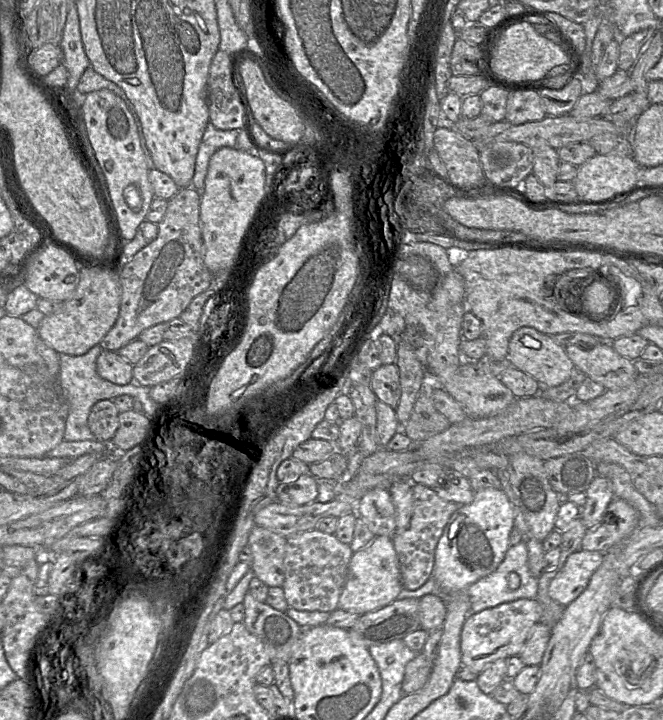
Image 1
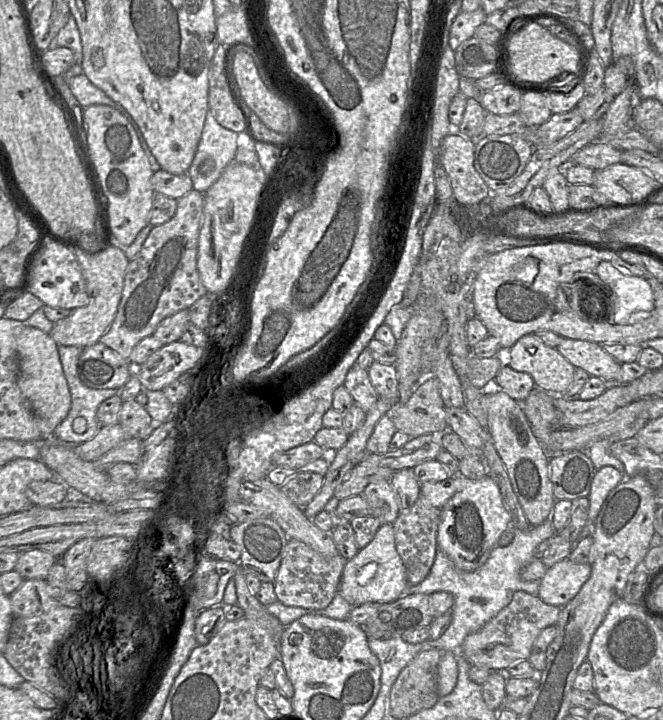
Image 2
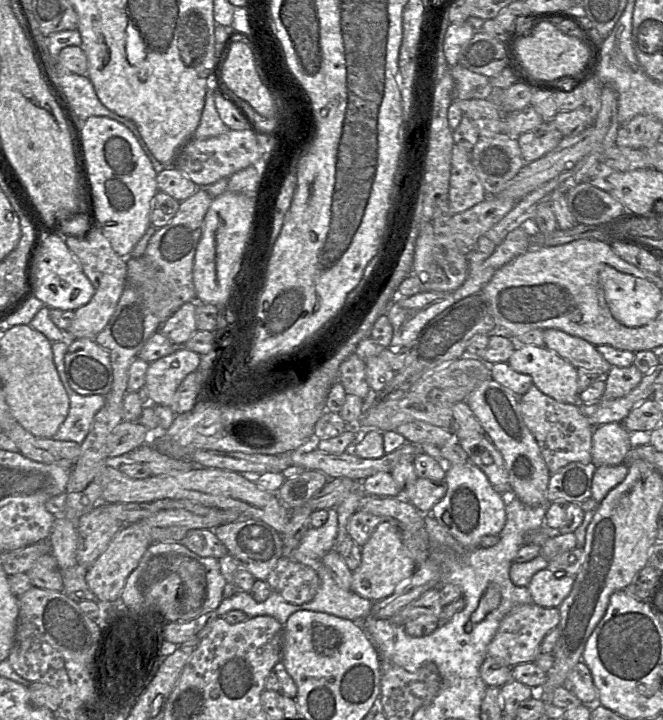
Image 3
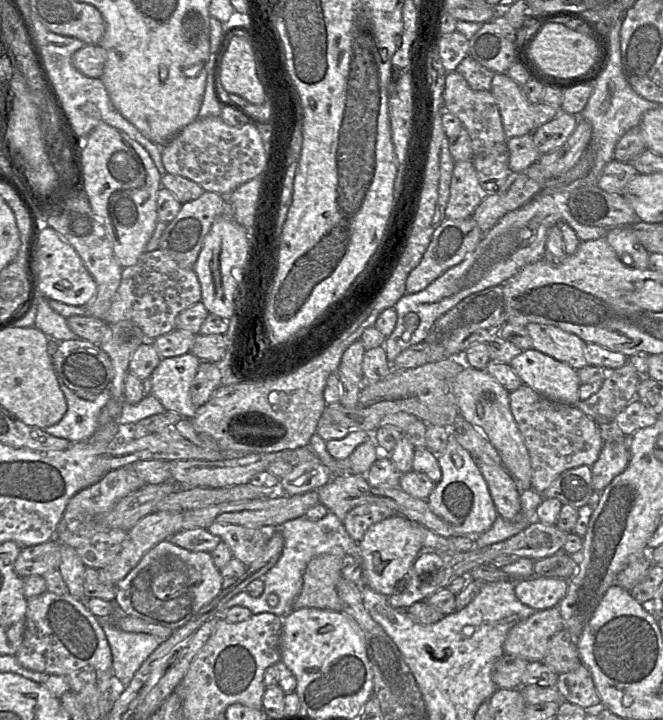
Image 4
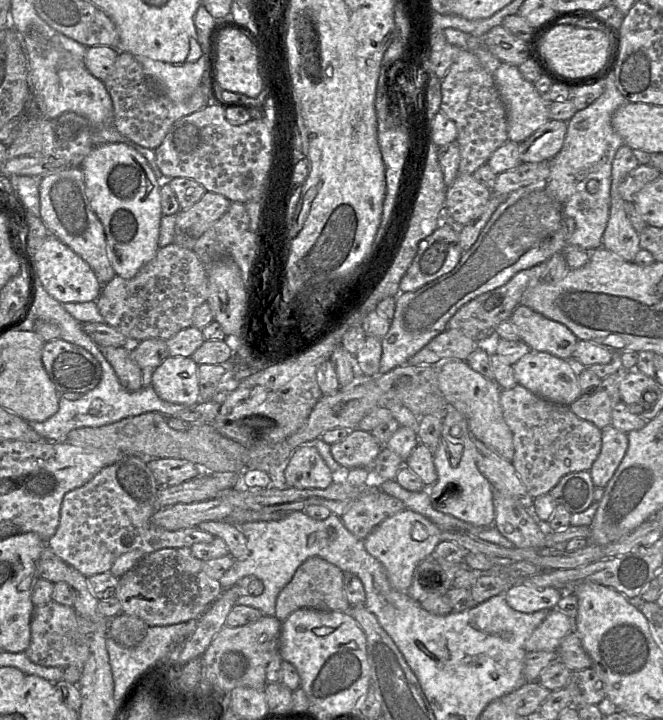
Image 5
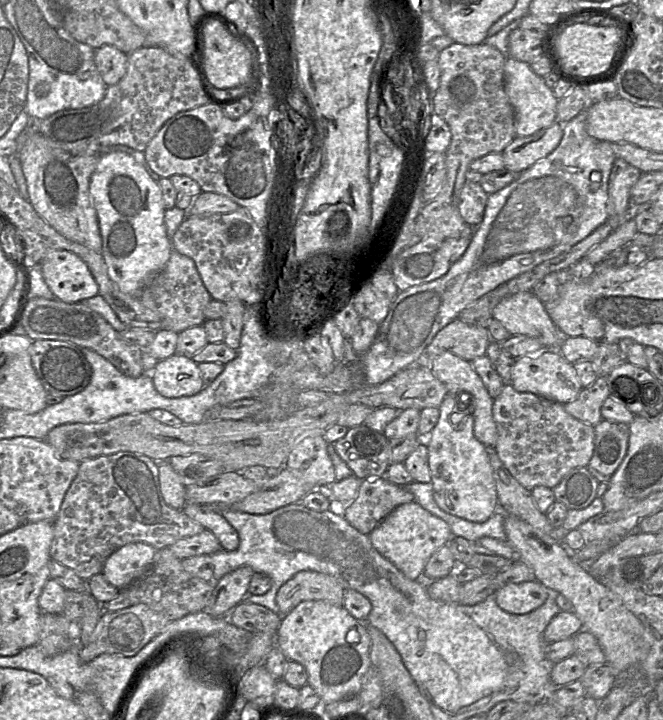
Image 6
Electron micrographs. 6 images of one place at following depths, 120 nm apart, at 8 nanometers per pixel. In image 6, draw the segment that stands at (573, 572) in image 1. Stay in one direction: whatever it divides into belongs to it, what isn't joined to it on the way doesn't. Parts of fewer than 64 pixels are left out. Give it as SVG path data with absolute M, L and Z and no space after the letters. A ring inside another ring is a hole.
M539 581L509 584L495 592L495 600L503 611L523 615L539 608L546 601L548 590Z

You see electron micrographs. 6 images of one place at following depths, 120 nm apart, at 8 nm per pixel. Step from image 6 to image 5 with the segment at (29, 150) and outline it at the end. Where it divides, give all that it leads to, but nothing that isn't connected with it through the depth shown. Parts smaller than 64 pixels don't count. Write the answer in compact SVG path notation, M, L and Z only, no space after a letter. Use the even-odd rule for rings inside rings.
M80 167L64 169L40 178L39 198L40 217L47 228L55 235L55 237L61 240L88 263L102 285L110 282L116 276L116 273L108 257L106 235L103 225L95 212L91 209L86 195L84 174L82 169Z

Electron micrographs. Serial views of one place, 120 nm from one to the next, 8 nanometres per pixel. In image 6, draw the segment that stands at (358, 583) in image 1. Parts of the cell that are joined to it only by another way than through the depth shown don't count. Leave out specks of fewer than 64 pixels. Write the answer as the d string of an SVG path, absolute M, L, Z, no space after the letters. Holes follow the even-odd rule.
M414 501L398 506L369 534L373 547L410 580L423 573L431 555L452 537L451 528L444 520Z

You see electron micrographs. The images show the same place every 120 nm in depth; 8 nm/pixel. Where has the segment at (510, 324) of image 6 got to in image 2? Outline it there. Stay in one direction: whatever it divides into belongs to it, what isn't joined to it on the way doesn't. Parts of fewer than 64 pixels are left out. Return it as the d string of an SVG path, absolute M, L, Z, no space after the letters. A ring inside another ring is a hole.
M563 337L556 349L574 367L581 368L608 384L617 383L621 363L608 354L601 344Z

